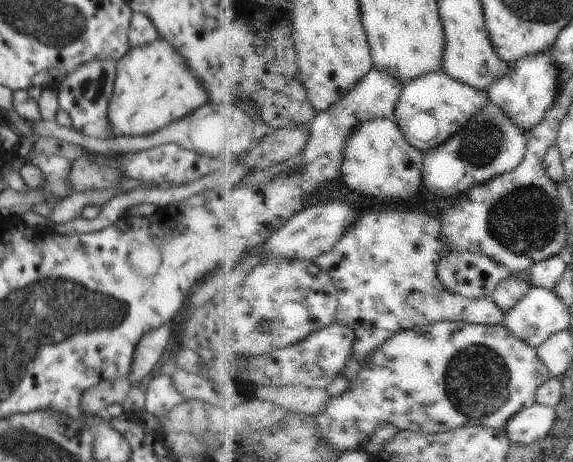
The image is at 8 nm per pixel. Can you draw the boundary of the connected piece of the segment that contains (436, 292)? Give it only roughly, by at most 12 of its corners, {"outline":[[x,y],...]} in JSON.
{"outline":[[361,216],[316,261],[367,366],[399,332],[502,325],[493,295],[443,286],[443,222]]}

